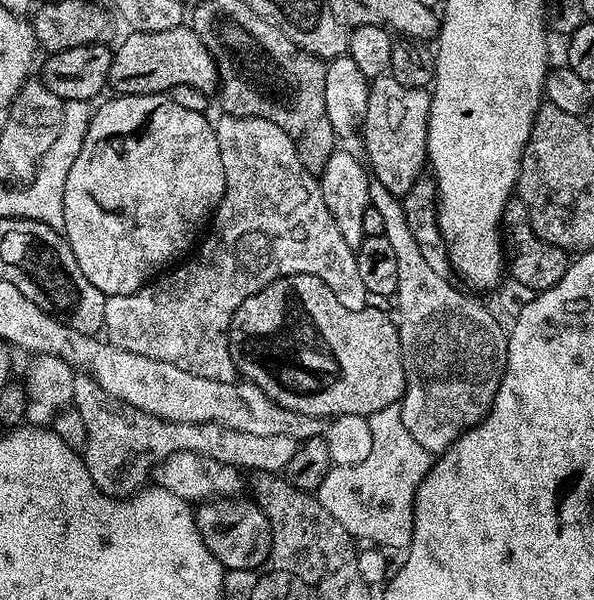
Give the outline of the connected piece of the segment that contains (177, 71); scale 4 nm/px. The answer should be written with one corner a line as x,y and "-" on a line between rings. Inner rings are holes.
188,24
175,26
166,32
128,32
124,43
115,47
108,80
117,95
162,94
178,84
198,88
209,96
215,95
218,90
216,60

